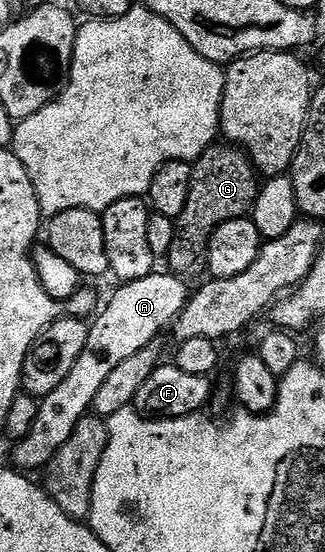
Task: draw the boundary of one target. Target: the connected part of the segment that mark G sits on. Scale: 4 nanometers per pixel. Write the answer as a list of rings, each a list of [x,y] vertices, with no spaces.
[[[217,142],[206,149],[192,164],[190,198],[186,198],[186,210],[176,220],[174,246],[168,251],[167,267],[181,278],[203,273],[208,266],[208,243],[214,230],[224,220],[245,219],[261,187],[256,167],[244,149],[227,142]]]

